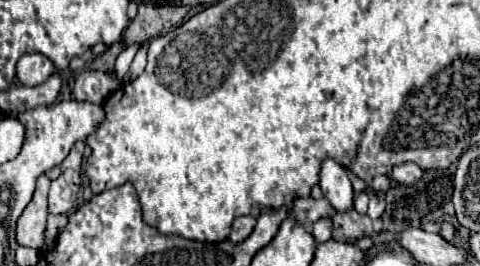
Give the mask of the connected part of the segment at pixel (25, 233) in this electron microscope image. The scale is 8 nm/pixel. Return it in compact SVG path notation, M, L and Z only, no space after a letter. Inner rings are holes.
M42 174L38 178L38 186L36 186L32 202L26 206L26 210L18 218L16 240L20 246L42 248L42 242L44 242L42 232L46 228L46 216L48 216L48 212L46 212L48 188L50 188L50 178L46 174Z

